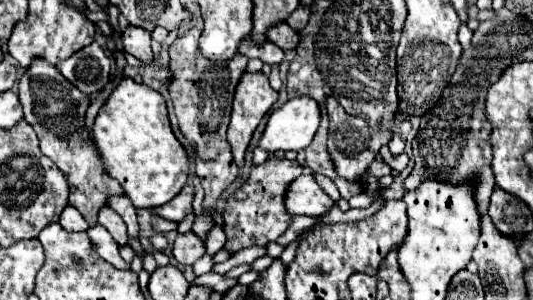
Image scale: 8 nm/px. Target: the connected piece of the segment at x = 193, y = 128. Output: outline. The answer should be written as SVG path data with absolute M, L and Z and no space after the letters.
M194 27L184 35L178 35L176 41L170 45L168 69L172 77L170 77L168 91L174 103L174 113L180 123L180 131L188 139L194 151L196 175L202 181L206 199L216 199L222 193L222 189L226 189L238 175L238 165L232 159L232 149L226 139L226 129L230 123L234 89L240 75L246 71L248 57L238 53L224 63L210 61L200 55L198 37L200 37L200 31L198 27Z

